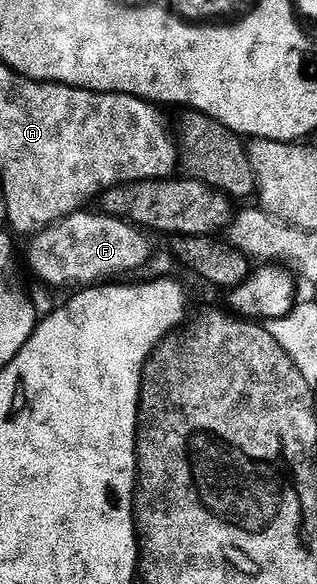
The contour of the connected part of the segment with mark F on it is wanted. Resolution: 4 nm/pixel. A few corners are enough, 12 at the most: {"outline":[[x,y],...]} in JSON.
{"outline":[[98,211],[30,238],[55,289],[95,287],[151,257],[144,230]]}

